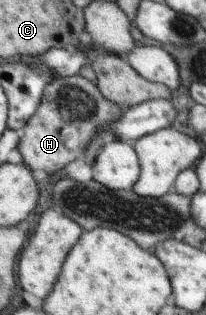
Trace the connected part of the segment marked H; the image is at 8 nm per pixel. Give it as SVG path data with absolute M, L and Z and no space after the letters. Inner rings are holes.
M75 74L69 78L54 78L45 88L41 95L39 108L32 114L32 117L26 122L22 131L19 131L20 137L17 145L20 155L22 155L23 163L32 171L46 171L46 173L54 173L63 169L67 163L82 158L86 150L86 145L98 131L106 130L115 122L120 115L120 106L108 101L99 90L88 79ZM68 85L78 85L78 89L82 89L88 97L92 97L96 101L96 105L102 109L102 117L86 117L86 119L64 119L60 115L60 103L58 103L58 95L62 87Z

